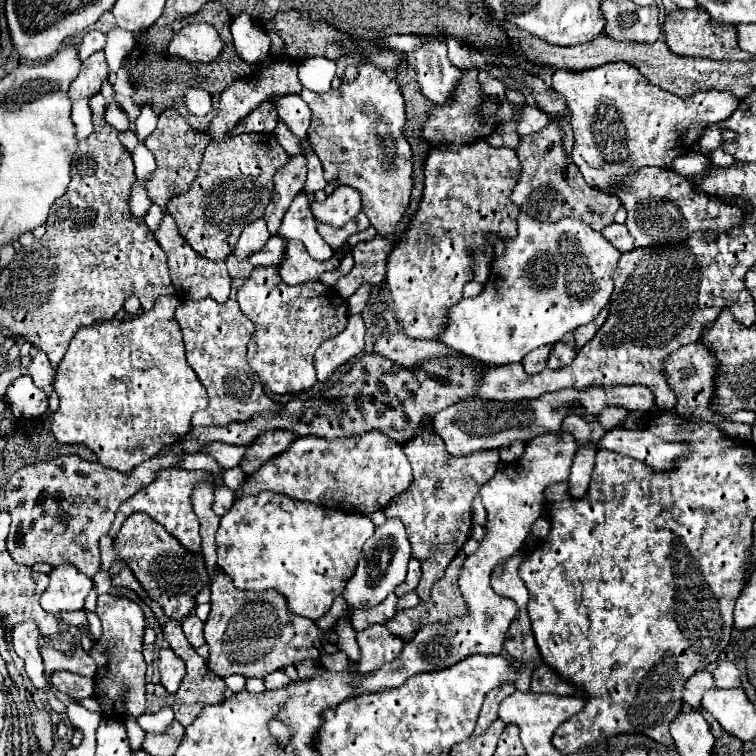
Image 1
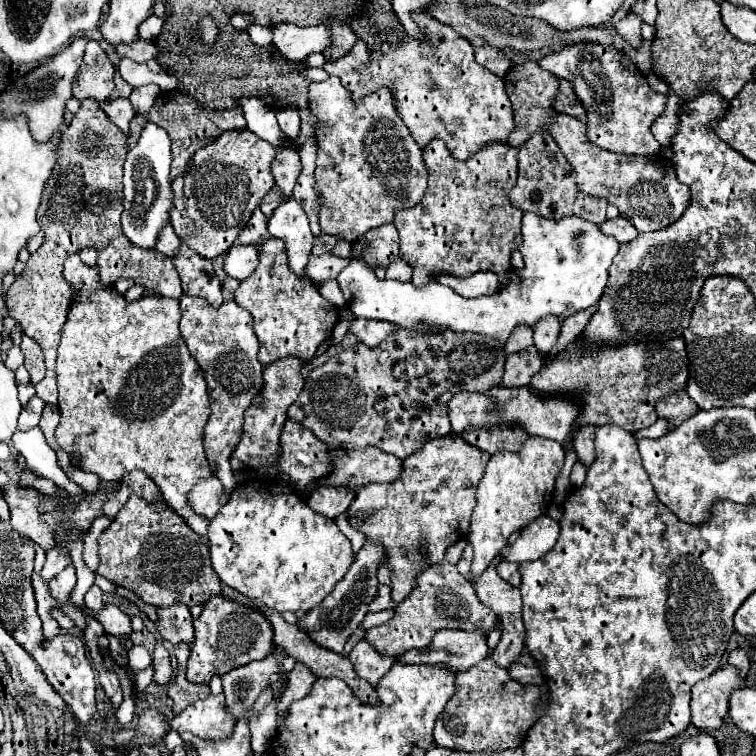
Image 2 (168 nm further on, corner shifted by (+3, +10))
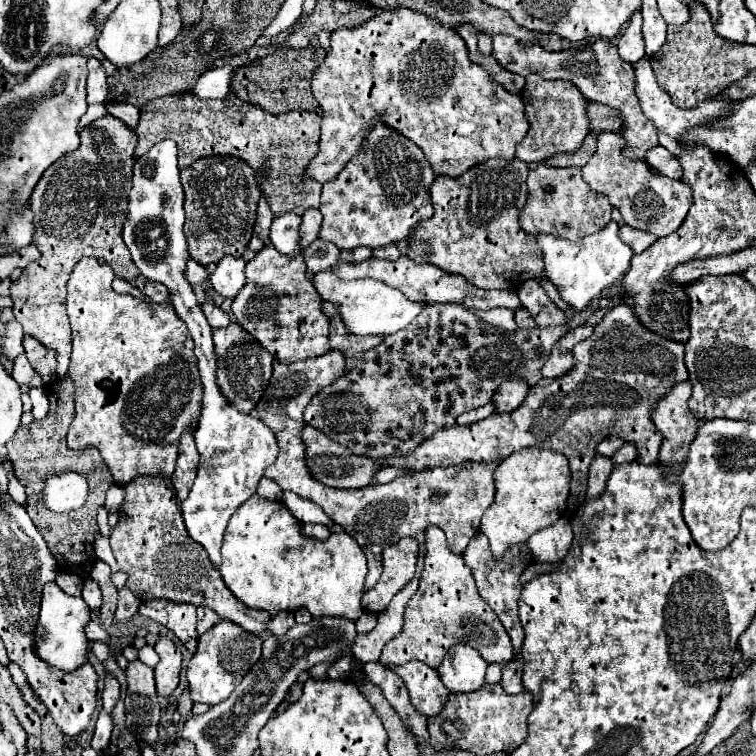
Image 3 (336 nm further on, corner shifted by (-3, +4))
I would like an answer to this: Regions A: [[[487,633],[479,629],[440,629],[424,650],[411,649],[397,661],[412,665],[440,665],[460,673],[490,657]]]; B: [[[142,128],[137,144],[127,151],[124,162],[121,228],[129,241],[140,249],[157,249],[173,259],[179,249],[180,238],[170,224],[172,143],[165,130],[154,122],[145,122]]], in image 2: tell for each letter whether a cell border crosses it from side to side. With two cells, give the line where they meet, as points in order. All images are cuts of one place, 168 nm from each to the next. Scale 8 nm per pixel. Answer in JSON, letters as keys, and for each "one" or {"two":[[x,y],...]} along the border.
{"A":"one","B":{"two":[[169,221],[156,233],[155,248]]}}

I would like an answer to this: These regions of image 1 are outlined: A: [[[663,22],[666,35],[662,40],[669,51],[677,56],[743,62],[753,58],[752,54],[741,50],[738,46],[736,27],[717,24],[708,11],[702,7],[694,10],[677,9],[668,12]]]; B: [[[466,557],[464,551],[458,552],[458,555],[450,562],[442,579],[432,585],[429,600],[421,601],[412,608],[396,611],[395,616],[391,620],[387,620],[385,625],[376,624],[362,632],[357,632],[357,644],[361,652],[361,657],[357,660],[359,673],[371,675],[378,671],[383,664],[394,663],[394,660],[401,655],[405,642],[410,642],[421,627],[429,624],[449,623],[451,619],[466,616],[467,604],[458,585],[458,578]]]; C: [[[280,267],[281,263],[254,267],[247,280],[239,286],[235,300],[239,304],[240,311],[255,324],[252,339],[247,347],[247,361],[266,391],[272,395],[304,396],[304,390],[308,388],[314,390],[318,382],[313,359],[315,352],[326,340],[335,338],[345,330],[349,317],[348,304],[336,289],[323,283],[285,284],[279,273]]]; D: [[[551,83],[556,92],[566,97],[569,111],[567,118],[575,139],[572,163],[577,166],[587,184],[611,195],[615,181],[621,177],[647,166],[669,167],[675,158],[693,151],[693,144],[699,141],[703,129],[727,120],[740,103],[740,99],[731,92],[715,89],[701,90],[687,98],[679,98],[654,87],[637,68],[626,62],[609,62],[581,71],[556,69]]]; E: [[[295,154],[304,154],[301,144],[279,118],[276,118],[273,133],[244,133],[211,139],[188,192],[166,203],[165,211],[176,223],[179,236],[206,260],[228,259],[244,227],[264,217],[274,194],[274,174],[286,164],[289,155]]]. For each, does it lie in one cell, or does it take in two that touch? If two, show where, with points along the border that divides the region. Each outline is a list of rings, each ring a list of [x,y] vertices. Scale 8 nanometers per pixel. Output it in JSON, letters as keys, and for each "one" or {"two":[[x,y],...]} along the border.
{"A":"one","B":{"two":[[385,625],[385,628],[391,634],[405,641]]},"C":"one","D":"one","E":{"two":[[273,133],[274,139],[288,155]]}}

